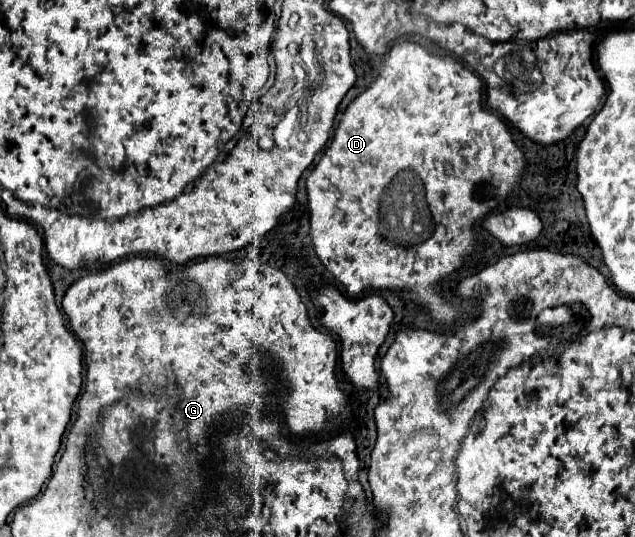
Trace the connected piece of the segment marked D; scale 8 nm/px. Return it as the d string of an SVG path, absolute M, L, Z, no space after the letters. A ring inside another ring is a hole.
M399 42L385 54L379 78L349 104L349 108L345 110L339 126L335 128L335 134L333 134L331 142L325 148L321 160L317 162L317 166L311 170L311 174L307 178L307 196L309 196L309 210L311 210L311 240L313 240L315 252L317 252L319 260L323 262L323 266L333 274L333 278L347 288L347 294L351 298L359 296L365 288L381 288L381 290L391 288L391 290L397 290L397 292L405 290L409 294L409 300L427 308L435 322L451 324L455 318L461 316L463 310L453 306L453 302L449 302L441 296L439 280L463 266L465 256L471 254L473 246L475 246L473 224L479 222L501 200L505 200L511 190L515 190L519 186L523 168L525 168L525 156L515 146L515 142L511 138L511 132L507 130L507 126L503 124L503 120L495 112L491 112L489 108L485 108L481 104L481 80L451 56L433 54L429 48L425 48L417 42ZM415 222L423 224L421 234L419 232L413 234L411 224L415 224ZM405 228L409 228L409 236L405 236L405 238L397 236Z

